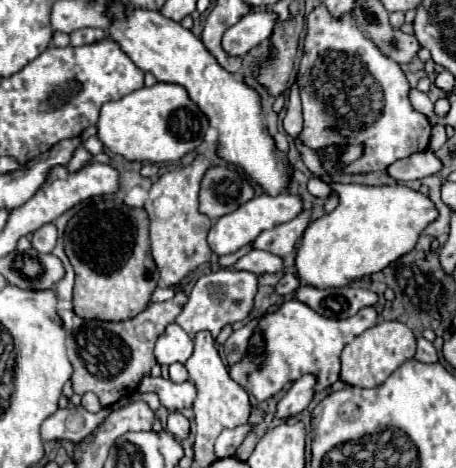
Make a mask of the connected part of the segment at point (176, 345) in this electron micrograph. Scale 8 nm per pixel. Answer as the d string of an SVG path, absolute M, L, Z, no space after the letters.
M168 324L164 334L158 336L154 356L160 364L174 364L174 362L186 362L192 356L192 338L178 326Z

